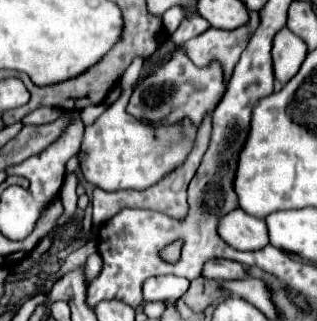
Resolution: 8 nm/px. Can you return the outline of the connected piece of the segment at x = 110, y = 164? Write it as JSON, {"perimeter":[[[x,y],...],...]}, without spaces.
{"perimeter":[[[141,58],[133,60],[119,81],[121,97],[111,103],[91,127],[85,127],[85,137],[79,151],[83,175],[89,183],[107,191],[147,189],[149,185],[155,185],[155,181],[161,181],[165,173],[171,173],[177,165],[181,165],[181,161],[185,161],[189,149],[193,149],[193,141],[197,139],[199,127],[189,119],[183,119],[175,125],[151,125],[133,119],[125,111],[143,64]]]}

